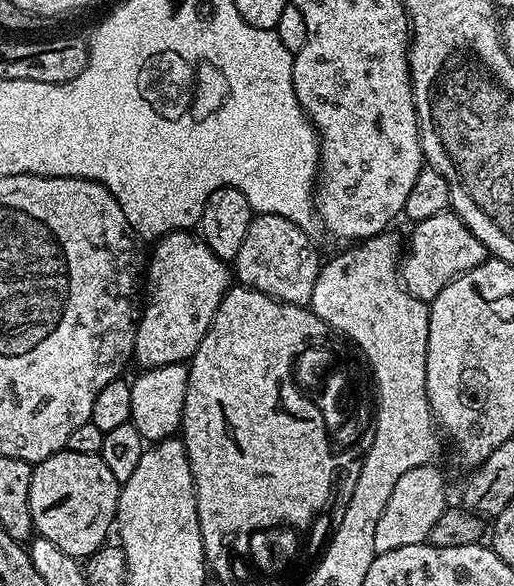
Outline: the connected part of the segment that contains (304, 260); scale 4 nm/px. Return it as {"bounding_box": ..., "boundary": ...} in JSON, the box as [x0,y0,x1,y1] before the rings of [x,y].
{"bounding_box":[235,214,323,304],"boundary":[[[254,214],[235,260],[236,282],[242,287],[254,287],[280,303],[308,304],[323,262],[309,239],[312,239],[310,232],[287,217]]]}

